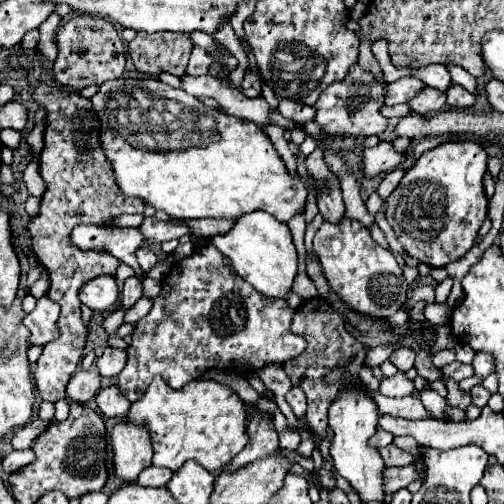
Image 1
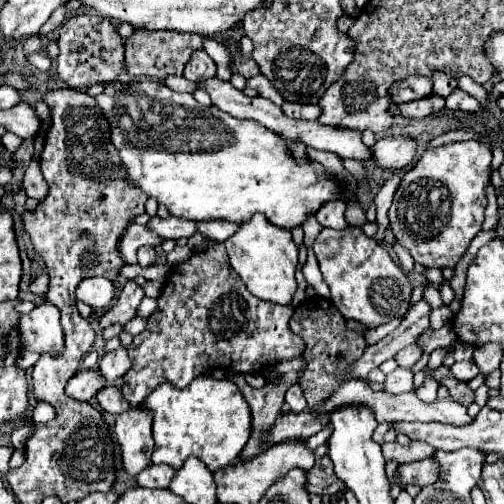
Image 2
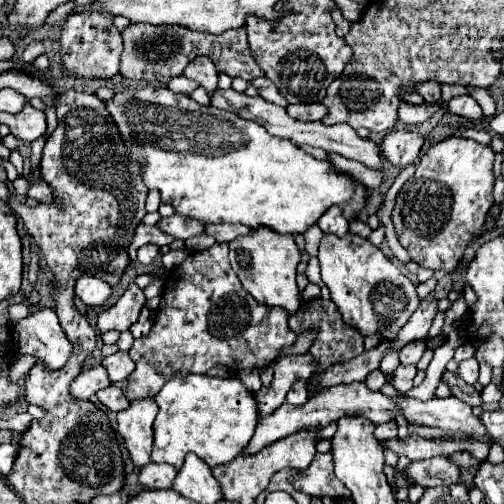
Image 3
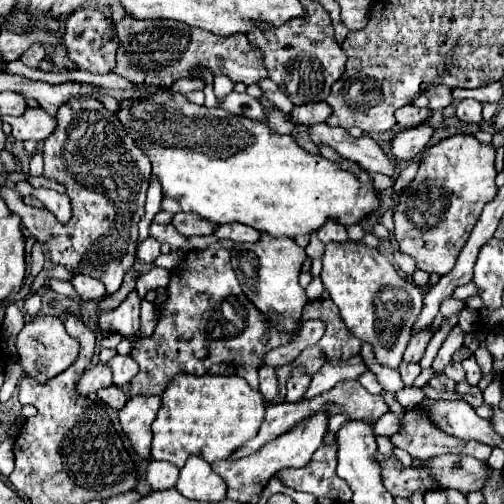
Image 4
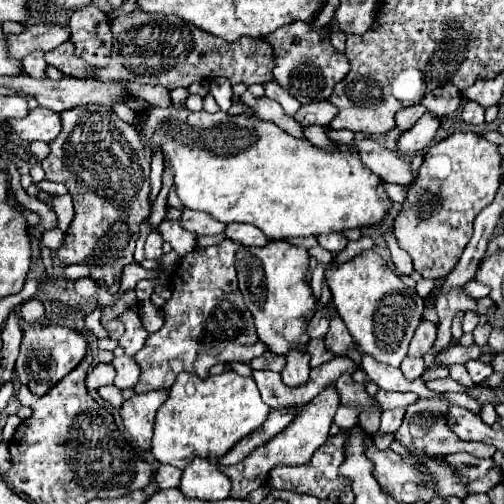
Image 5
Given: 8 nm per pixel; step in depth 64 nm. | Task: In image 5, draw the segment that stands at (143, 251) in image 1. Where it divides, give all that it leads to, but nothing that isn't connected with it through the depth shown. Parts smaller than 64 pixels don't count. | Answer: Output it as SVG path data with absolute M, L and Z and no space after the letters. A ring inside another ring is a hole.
M154 228L148 238L146 238L146 258L152 258L152 260L158 260L162 256L162 236L160 232Z

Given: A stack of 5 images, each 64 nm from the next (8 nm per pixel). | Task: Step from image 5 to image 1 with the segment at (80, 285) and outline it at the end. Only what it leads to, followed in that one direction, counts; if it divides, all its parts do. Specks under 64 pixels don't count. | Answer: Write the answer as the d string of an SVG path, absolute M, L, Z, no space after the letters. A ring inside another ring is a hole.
M98 276L80 288L78 298L94 312L110 312L118 300L116 280L110 276Z

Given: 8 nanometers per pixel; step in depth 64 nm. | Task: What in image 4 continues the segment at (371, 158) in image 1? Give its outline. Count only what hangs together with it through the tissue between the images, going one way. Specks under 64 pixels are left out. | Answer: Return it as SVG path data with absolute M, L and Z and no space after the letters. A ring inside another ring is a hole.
M420 124L412 130L402 130L394 136L394 140L390 142L390 150L392 150L392 156L398 160L398 162L408 162L408 160L414 160L428 144L428 140L432 138L434 134L434 128L426 126L426 124Z

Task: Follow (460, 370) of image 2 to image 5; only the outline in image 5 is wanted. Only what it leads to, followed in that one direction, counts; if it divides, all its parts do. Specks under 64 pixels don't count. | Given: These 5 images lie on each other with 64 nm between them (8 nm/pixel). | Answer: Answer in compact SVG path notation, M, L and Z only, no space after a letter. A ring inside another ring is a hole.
M472 360L466 364L468 372L470 372L470 378L474 380L474 384L480 384L484 382L486 378L490 378L490 374L494 372L494 366L492 362L482 362L482 360Z

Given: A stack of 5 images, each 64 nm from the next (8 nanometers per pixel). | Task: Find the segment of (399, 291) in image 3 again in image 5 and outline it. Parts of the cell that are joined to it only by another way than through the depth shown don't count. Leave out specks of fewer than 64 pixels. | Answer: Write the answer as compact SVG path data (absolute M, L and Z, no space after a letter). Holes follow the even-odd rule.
M366 250L338 268L328 266L326 278L338 316L356 340L358 350L378 362L400 366L408 354L408 344L424 310L424 300L416 294L416 290L406 286L388 262L374 250Z

